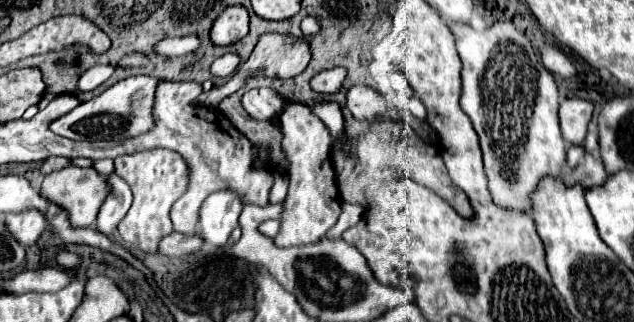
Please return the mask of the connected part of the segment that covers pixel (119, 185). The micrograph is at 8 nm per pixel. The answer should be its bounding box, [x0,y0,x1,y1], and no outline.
[93,173,133,237]

